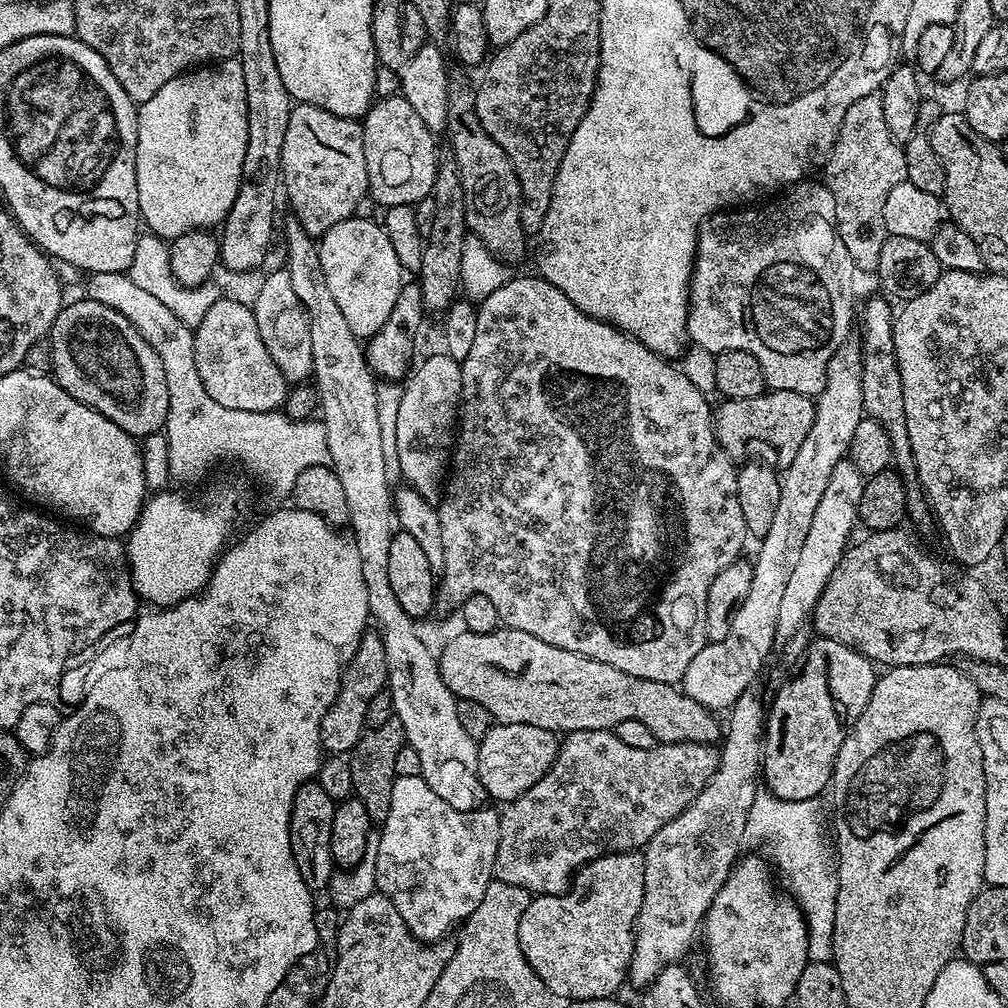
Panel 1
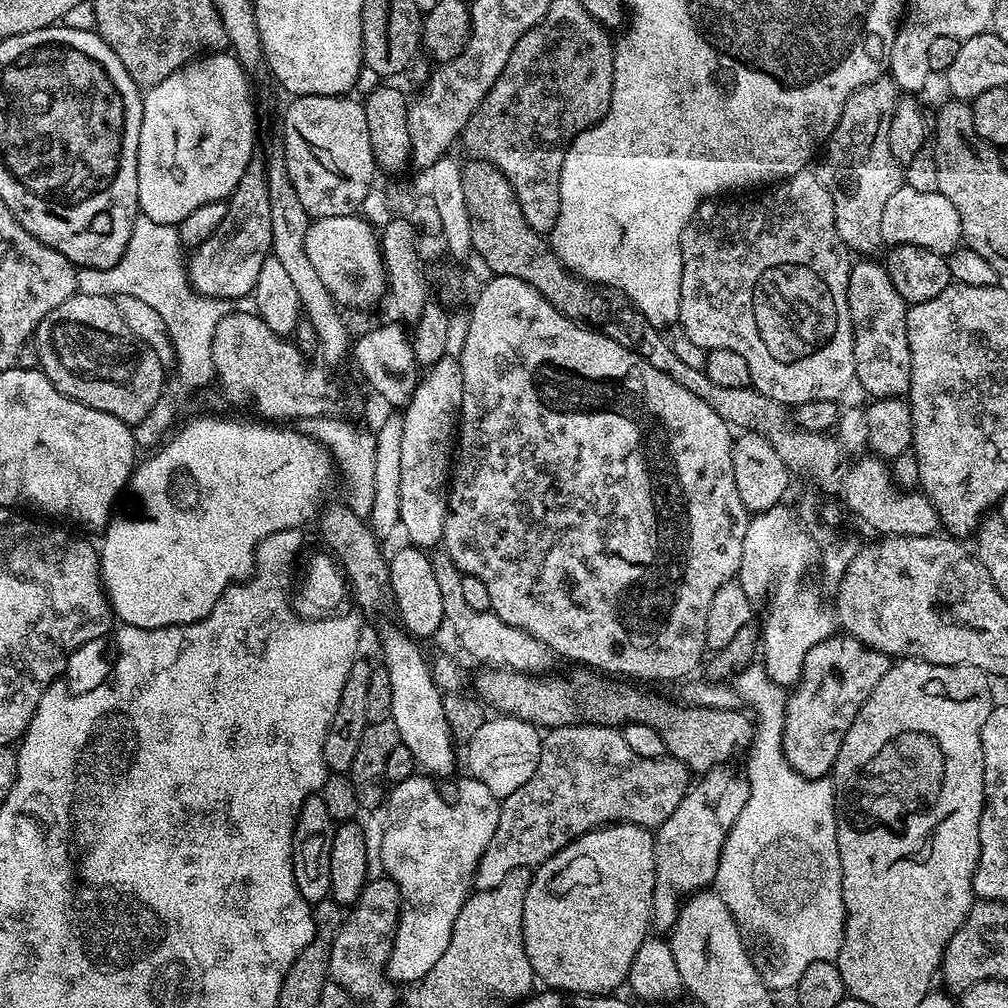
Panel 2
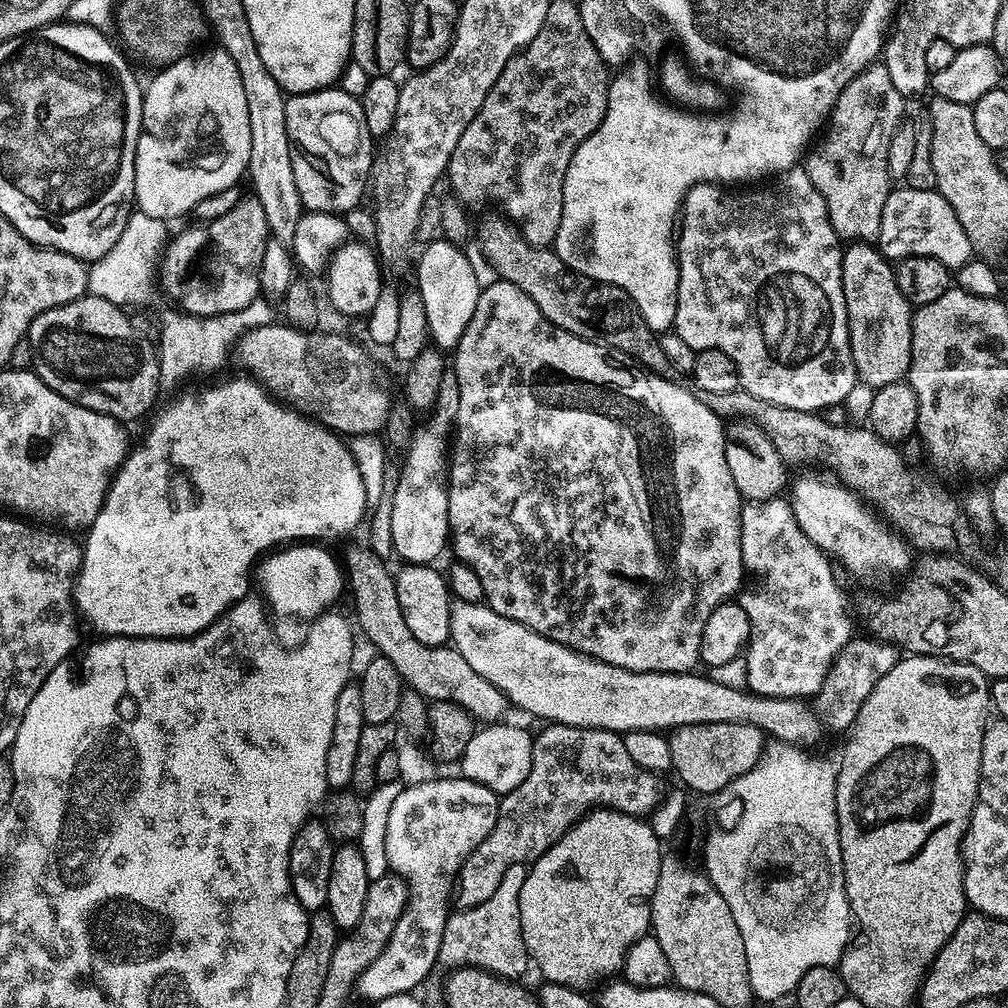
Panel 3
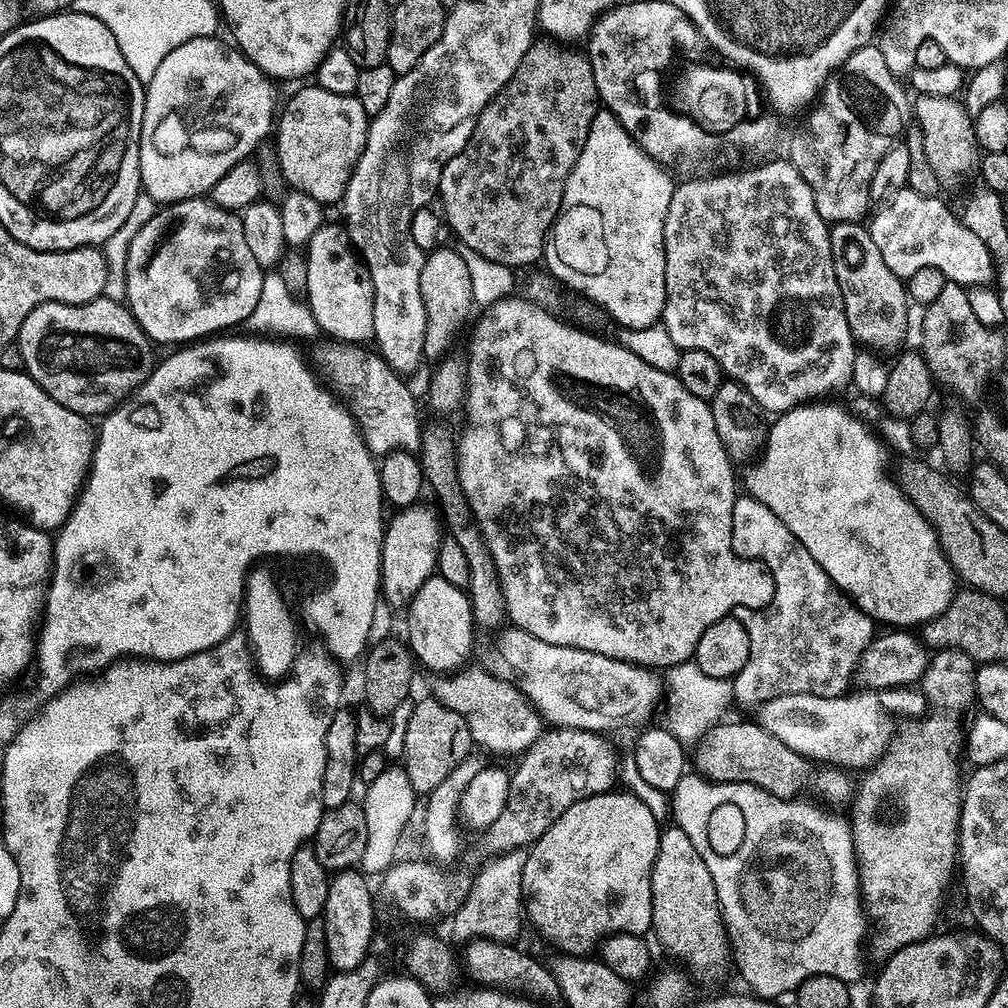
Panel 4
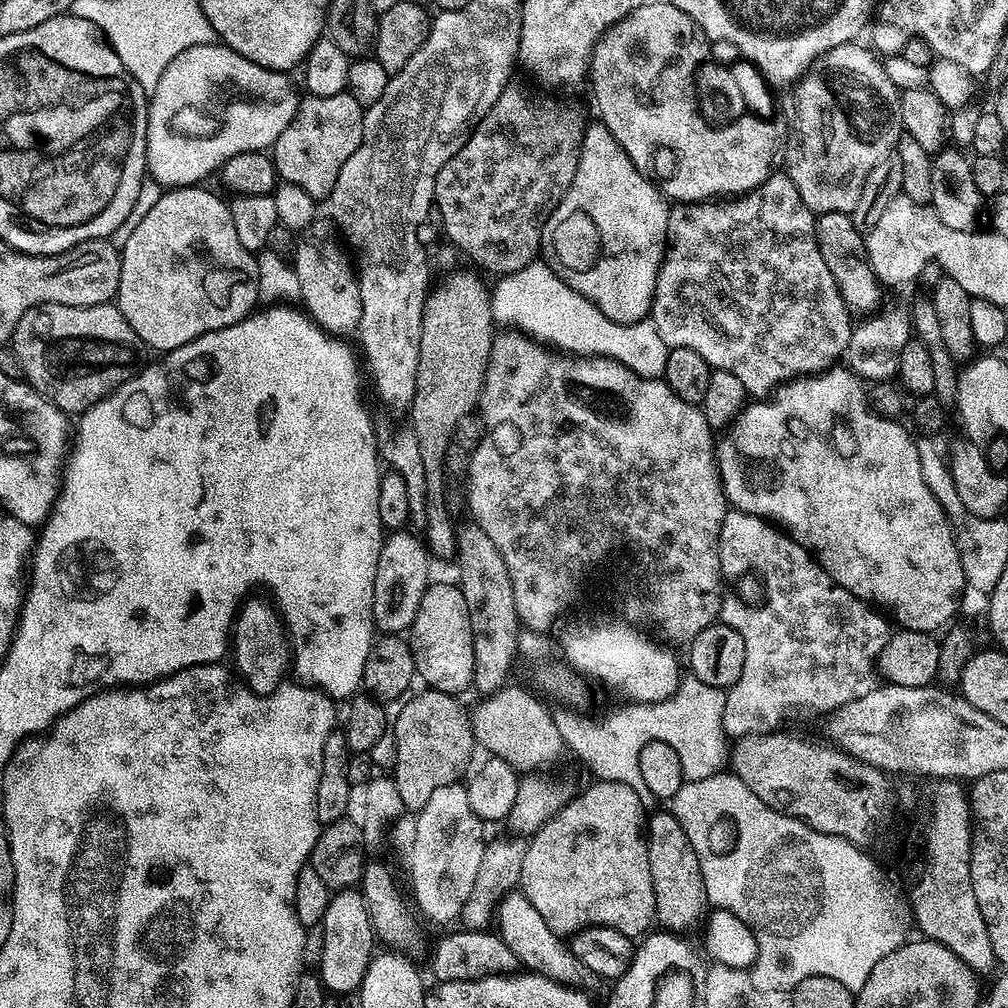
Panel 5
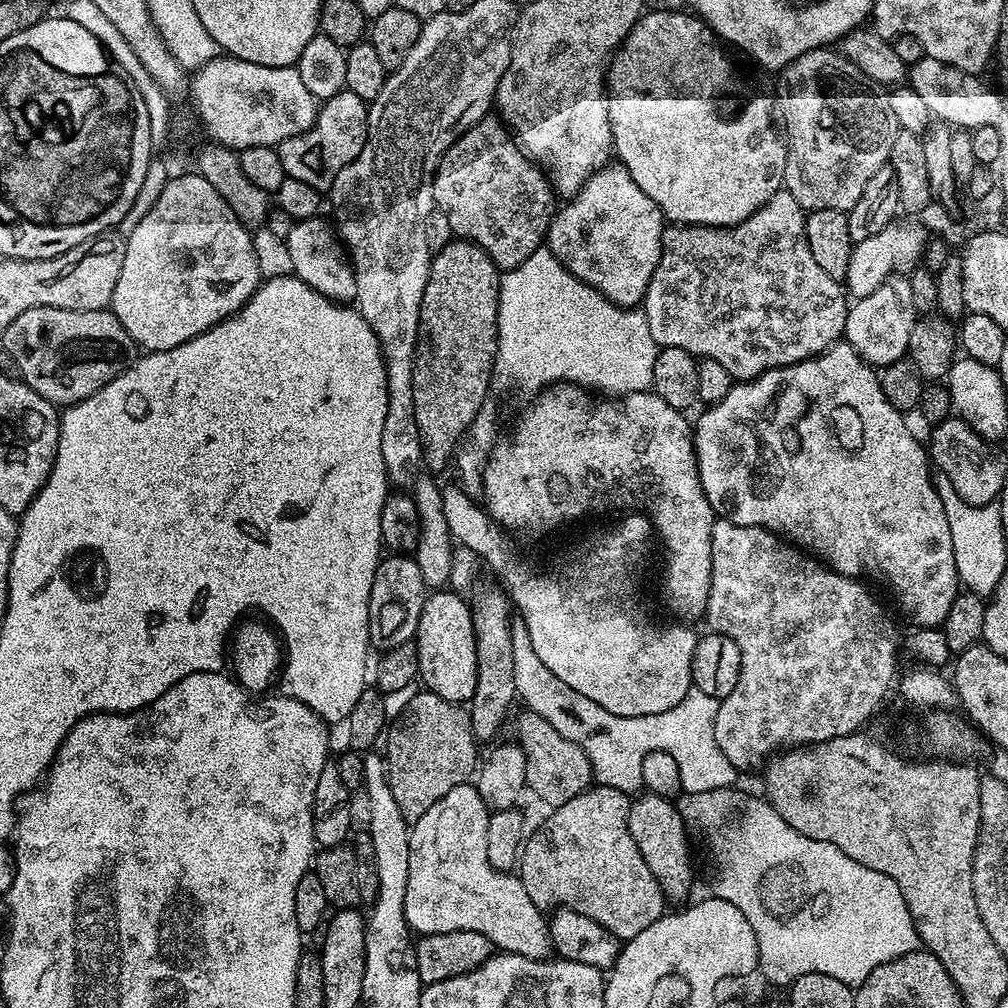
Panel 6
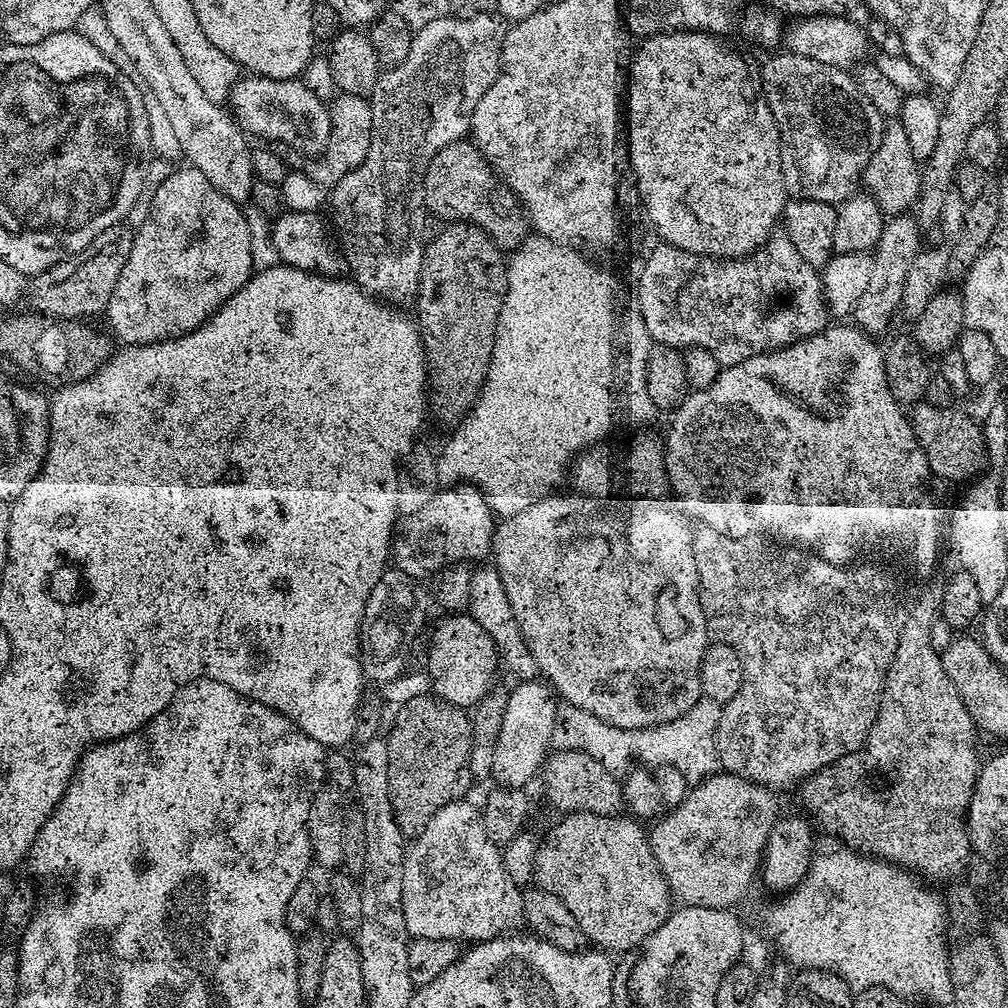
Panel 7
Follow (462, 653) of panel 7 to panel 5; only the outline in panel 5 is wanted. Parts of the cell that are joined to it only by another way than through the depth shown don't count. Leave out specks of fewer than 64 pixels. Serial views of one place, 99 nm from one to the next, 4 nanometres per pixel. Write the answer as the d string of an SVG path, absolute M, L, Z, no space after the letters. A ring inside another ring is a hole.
M429 583L410 629L410 645L415 671L426 678L429 688L460 694L464 687L471 685L474 646L470 614L466 614L466 598L462 598L462 590L455 583Z

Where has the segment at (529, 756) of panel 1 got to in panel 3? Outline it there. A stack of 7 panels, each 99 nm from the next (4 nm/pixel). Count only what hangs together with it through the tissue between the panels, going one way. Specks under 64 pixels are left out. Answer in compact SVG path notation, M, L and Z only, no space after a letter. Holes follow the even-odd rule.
M497 722L475 729L466 742L466 750L458 761L459 775L465 780L473 780L482 786L486 786L492 792L503 794L522 786L526 782L526 774L530 774L532 765L533 733L519 728L509 722Z

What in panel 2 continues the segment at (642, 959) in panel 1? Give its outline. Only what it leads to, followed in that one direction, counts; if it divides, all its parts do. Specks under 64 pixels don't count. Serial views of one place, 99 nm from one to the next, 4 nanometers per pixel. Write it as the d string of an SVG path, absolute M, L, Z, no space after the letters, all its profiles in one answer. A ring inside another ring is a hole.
M731 767L712 768L689 787L678 810L655 829L656 885L652 899L652 922L658 929L670 930L680 913L680 905L689 894L707 889L718 874L718 862L729 822L736 819L748 797L748 781L731 772Z

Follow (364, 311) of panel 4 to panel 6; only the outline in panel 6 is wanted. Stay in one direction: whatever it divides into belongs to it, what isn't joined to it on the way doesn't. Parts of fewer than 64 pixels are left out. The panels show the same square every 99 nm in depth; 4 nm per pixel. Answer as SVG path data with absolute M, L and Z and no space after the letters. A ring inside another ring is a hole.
M315 215L308 220L297 220L293 223L286 239L293 263L292 271L316 293L336 303L346 304L356 297L356 276L352 273L350 257L335 227L327 219L320 219L319 215Z

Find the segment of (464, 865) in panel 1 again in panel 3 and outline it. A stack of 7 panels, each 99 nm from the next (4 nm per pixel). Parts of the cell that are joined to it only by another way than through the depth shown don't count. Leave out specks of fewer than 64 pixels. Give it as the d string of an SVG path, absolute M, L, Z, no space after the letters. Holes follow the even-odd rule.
M437 778L421 784L409 784L403 787L394 801L386 827L386 858L389 869L394 870L395 875L403 878L408 885L408 905L402 910L397 925L390 934L390 942L386 942L382 954L378 954L378 958L374 958L374 962L370 962L366 970L362 970L354 983L355 991L360 991L364 1000L377 1002L390 998L391 995L415 993L415 988L431 974L432 967L437 967L442 930L446 930L450 915L448 894L451 886L453 889L454 877L464 864L464 857L475 850L478 842L482 842L486 834L490 834L490 830L494 830L494 822L500 817L501 797L497 793L473 780L455 779ZM420 836L424 840L432 840L432 852L420 852Z

